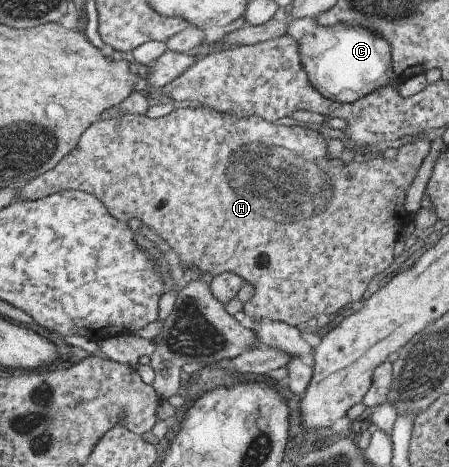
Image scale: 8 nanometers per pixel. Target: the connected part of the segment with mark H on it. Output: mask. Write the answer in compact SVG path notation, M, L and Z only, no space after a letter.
M197 105L180 107L157 119L151 119L144 114L124 114L114 119L95 121L82 134L75 148L63 157L54 169L50 169L19 188L18 199L20 201L40 199L59 191L74 190L94 195L100 199L100 203L106 207L106 211L114 219L128 222L136 218L140 221L140 225L147 225L150 230L153 230L160 239L164 240L163 243L170 245L185 271L197 268L201 272L198 274L200 278L205 274L218 277L223 273L236 273L238 277L244 279L244 283L250 283L254 291L244 305L247 320L253 322L256 319L270 319L270 321L297 327L318 314L336 315L346 305L356 307L369 288L368 285L371 282L377 283L377 280L385 276L386 269L392 265L396 241L406 221L410 219L410 213L405 205L408 189L430 152L431 143L426 135L412 138L411 143L406 143L397 149L398 153L394 159L384 159L382 154L378 154L366 161L351 161L345 164L342 159L329 157L326 138L316 129L275 124L262 119L260 115L250 115L250 117L236 117L236 115L226 115L226 113L222 115L209 106Z

